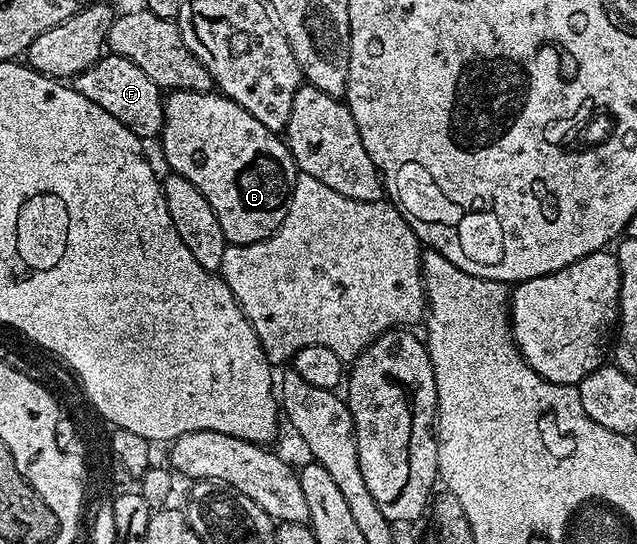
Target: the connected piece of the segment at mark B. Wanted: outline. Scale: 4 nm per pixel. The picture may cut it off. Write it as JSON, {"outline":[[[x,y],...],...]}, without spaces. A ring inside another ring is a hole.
{"outline":[[[216,91],[169,92],[158,144],[164,148],[167,168],[190,179],[206,195],[206,203],[210,203],[227,244],[258,243],[286,219],[298,172],[287,140],[280,133],[262,127],[250,111],[229,97]]]}

